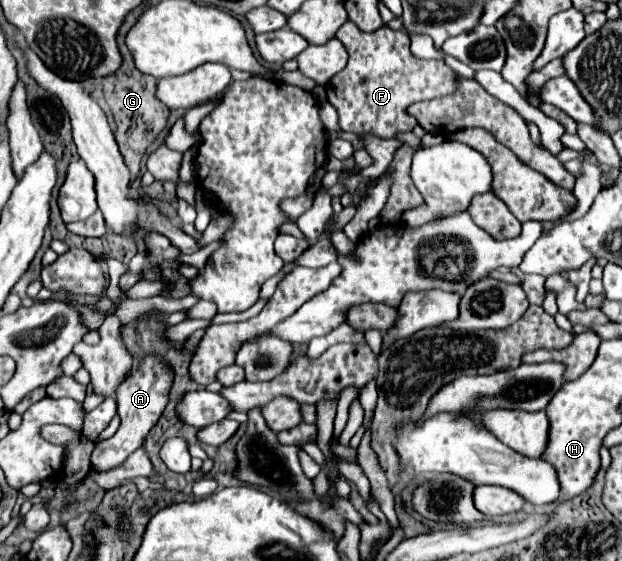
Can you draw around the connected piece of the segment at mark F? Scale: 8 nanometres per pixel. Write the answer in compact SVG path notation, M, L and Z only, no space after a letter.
M347 20L347 24L337 30L335 38L347 48L349 62L329 80L327 98L339 112L339 126L345 132L393 138L397 132L413 130L417 120L407 114L407 108L415 102L447 96L455 92L459 84L457 72L443 60L415 58L409 52L409 36L405 32L395 32L381 26L379 32L367 34Z

